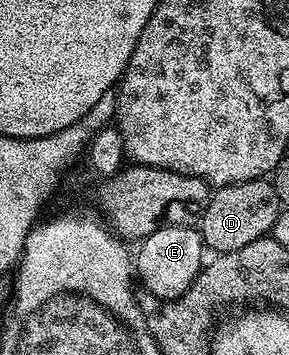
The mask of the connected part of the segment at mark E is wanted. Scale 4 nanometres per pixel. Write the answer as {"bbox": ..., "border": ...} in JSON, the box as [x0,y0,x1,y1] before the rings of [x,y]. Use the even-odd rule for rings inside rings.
{"bbox":[132,225,204,299],"border":[[[168,225],[156,229],[148,238],[137,244],[138,255],[133,256],[132,267],[141,290],[158,299],[175,299],[185,293],[204,266],[202,232],[197,226]]]}

